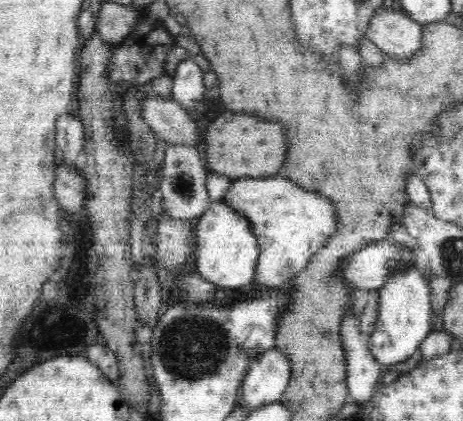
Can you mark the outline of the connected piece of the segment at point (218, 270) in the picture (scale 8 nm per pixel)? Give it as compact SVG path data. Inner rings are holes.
M213 202L205 213L194 222L193 237L196 242L192 268L203 279L219 286L247 287L255 277L259 248L257 236L239 212L230 209L227 203Z

